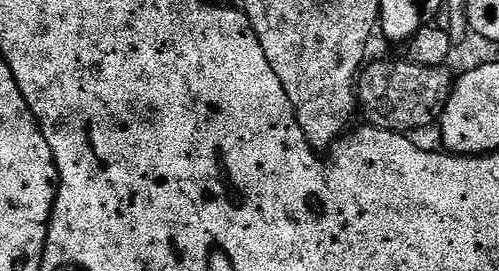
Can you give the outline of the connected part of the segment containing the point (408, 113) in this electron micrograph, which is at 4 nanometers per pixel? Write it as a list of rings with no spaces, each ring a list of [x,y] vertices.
[[[406,58],[395,64],[390,60],[373,60],[363,67],[356,85],[356,104],[369,127],[415,134],[421,128],[430,128],[433,124],[435,127],[441,121],[456,79],[449,67],[420,66]]]

